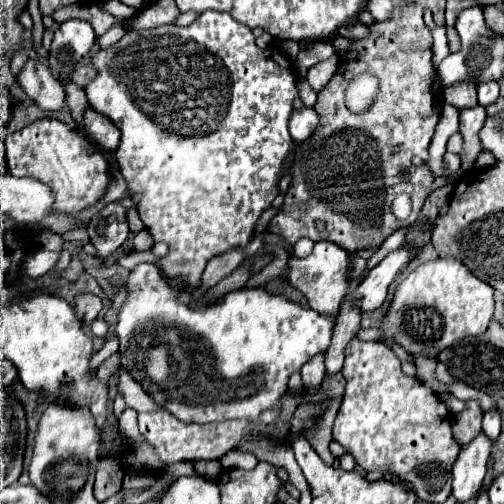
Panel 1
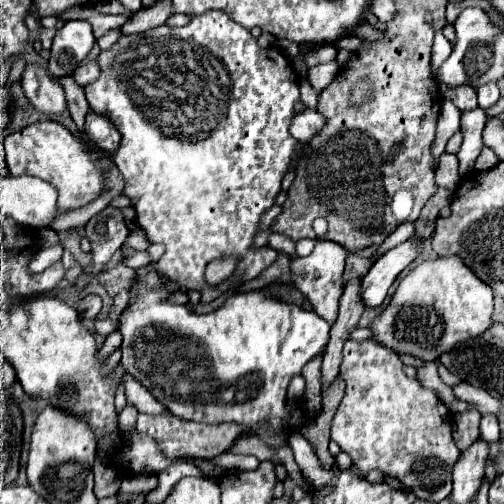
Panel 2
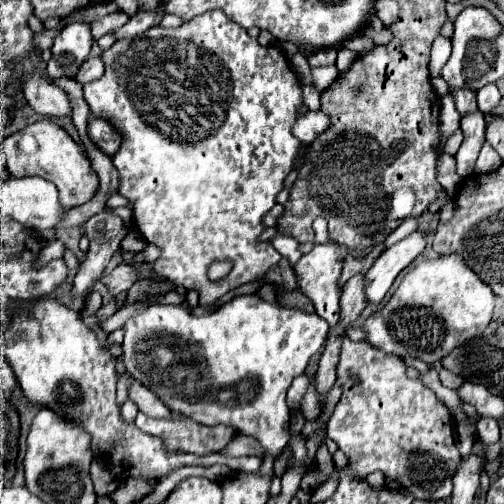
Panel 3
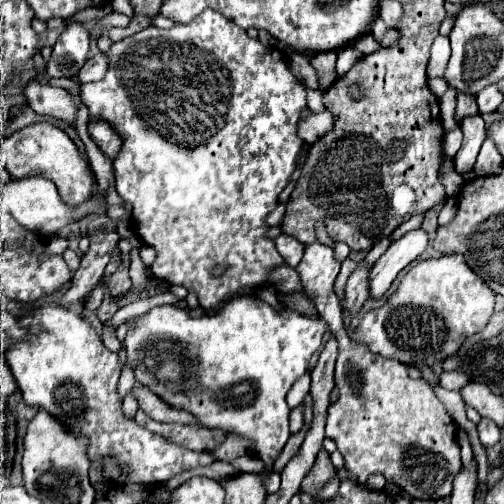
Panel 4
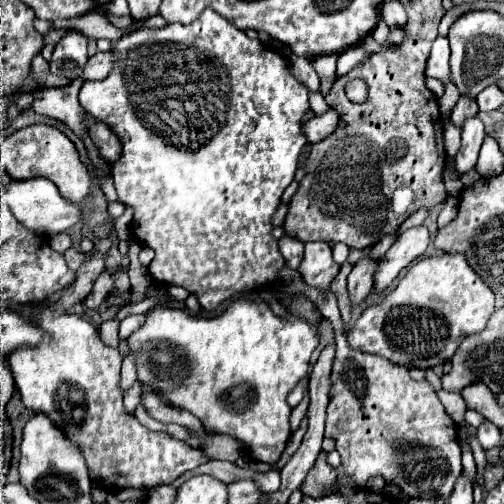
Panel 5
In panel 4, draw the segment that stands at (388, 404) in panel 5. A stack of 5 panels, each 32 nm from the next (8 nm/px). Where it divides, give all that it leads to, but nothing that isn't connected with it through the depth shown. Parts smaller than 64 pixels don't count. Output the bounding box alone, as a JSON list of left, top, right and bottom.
[296,242,462,500]

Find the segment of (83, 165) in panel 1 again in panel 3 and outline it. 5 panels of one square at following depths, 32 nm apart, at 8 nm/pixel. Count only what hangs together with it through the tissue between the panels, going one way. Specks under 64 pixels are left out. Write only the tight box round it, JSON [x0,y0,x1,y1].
[4,120,98,208]

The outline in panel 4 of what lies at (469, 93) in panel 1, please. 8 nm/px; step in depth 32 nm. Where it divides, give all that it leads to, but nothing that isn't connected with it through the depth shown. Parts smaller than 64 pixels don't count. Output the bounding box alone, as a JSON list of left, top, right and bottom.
[456,92,478,122]

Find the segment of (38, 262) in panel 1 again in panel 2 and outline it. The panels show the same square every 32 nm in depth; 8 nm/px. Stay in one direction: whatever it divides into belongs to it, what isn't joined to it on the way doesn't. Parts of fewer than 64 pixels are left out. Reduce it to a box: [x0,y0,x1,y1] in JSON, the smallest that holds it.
[30,244,62,272]

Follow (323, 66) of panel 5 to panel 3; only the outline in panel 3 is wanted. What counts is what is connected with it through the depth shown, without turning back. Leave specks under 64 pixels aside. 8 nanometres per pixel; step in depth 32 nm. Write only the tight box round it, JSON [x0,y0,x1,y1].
[308,48,336,68]

